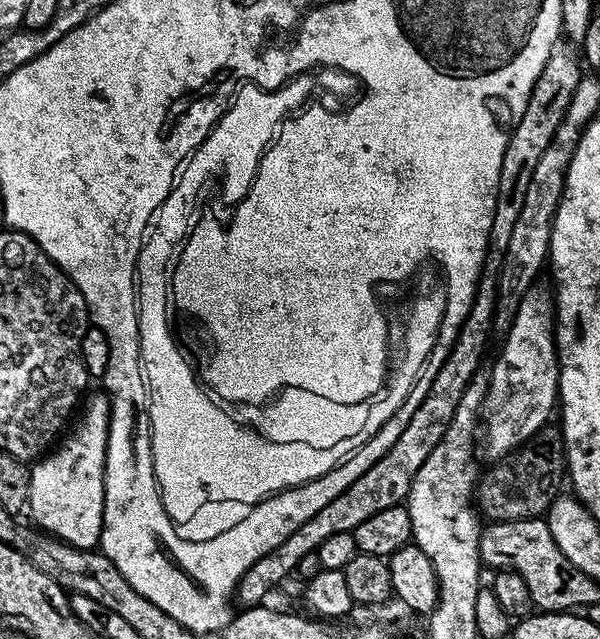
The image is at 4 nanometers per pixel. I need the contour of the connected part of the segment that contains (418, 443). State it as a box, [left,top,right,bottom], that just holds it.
[235,41,583,608]

